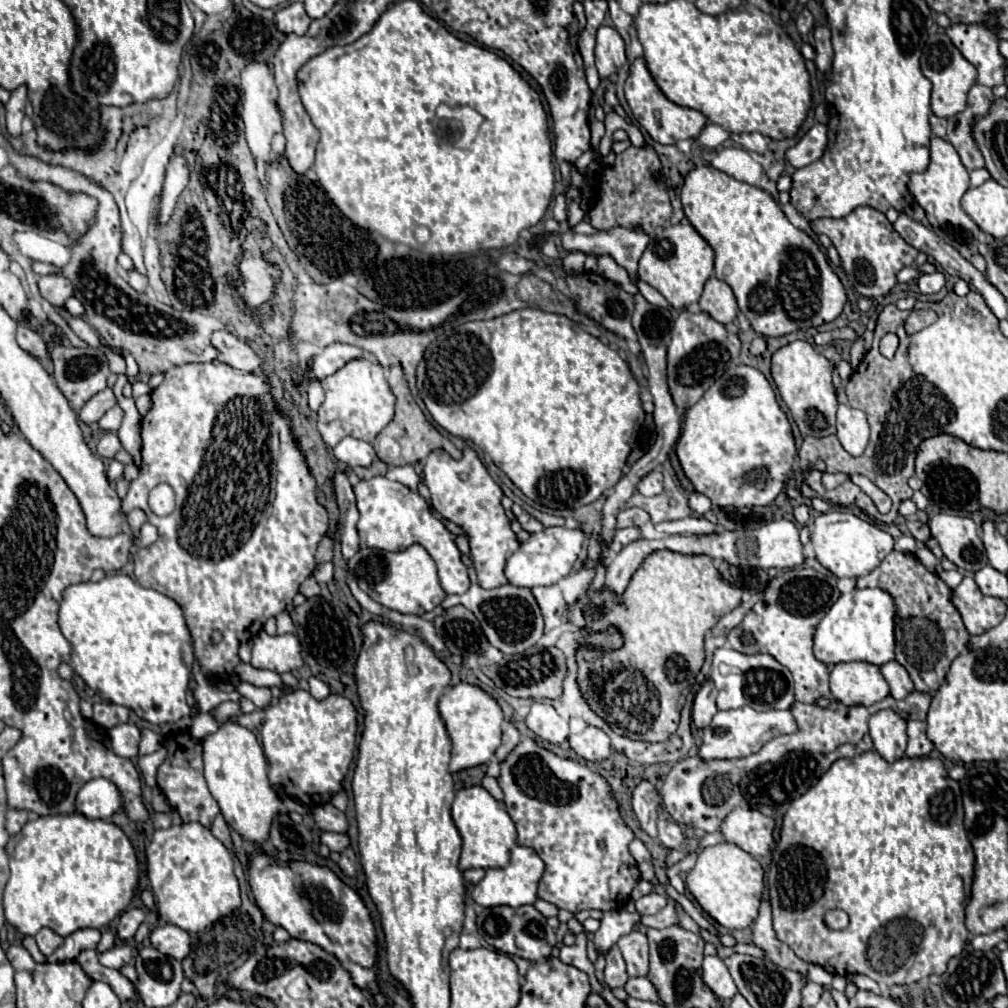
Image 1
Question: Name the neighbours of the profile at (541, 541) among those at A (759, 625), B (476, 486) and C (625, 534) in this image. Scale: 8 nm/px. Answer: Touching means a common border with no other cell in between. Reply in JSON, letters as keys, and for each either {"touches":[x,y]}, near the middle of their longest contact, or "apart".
{"A":"apart","B":{"touches":[506,562]},"C":"apart"}

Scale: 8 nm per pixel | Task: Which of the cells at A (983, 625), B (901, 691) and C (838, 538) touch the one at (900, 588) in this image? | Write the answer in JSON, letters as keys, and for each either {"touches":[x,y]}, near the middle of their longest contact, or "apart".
{"A":{"touches":[959,615]},"B":{"touches":[907,672]},"C":{"touches":[874,567]}}

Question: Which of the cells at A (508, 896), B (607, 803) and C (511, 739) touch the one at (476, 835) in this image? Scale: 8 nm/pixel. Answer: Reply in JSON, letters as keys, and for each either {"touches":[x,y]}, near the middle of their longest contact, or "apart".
{"A":{"touches":[507,864]},"B":{"touches":[512,820]},"C":"apart"}

